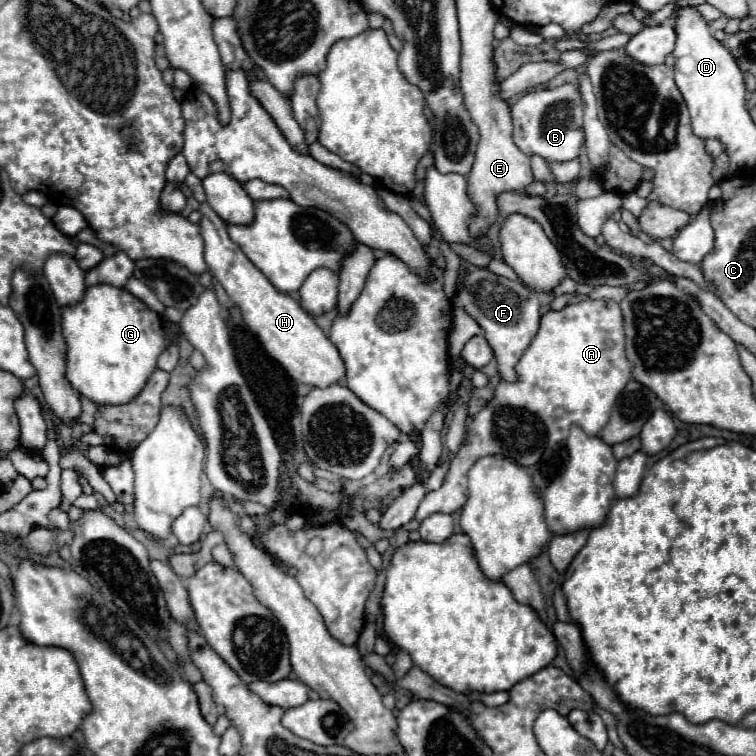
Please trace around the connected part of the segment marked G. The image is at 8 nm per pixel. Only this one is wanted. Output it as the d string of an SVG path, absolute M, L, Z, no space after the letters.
M113 285L87 287L85 297L77 305L63 309L63 337L67 341L69 383L79 395L97 405L123 405L131 401L131 397L137 397L151 373L157 369L157 357L165 349L159 313L151 311L143 301L127 293L127 289Z

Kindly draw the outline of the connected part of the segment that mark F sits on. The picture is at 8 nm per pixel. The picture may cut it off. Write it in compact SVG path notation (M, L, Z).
M477 269L463 277L463 289L459 289L453 295L453 305L459 305L481 325L487 343L491 345L495 359L499 363L499 375L505 381L515 381L517 379L515 365L539 329L541 319L539 295L535 291L529 291L519 281L505 279L487 269Z

